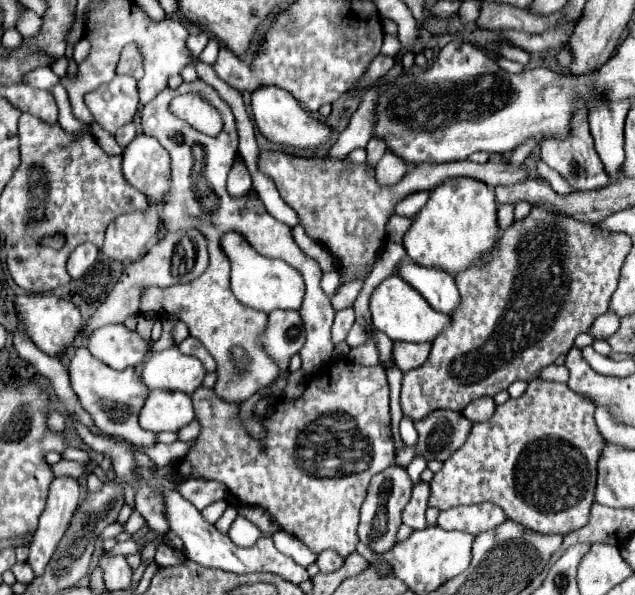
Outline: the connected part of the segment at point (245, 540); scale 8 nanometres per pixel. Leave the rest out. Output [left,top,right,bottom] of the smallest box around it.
[228,516,264,546]

